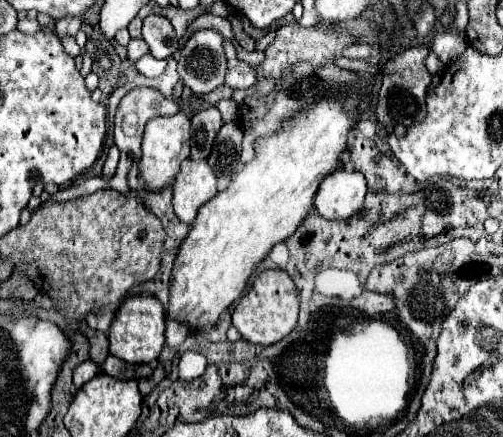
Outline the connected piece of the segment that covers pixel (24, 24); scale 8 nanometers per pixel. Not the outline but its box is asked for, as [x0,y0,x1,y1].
[17,17,43,34]

